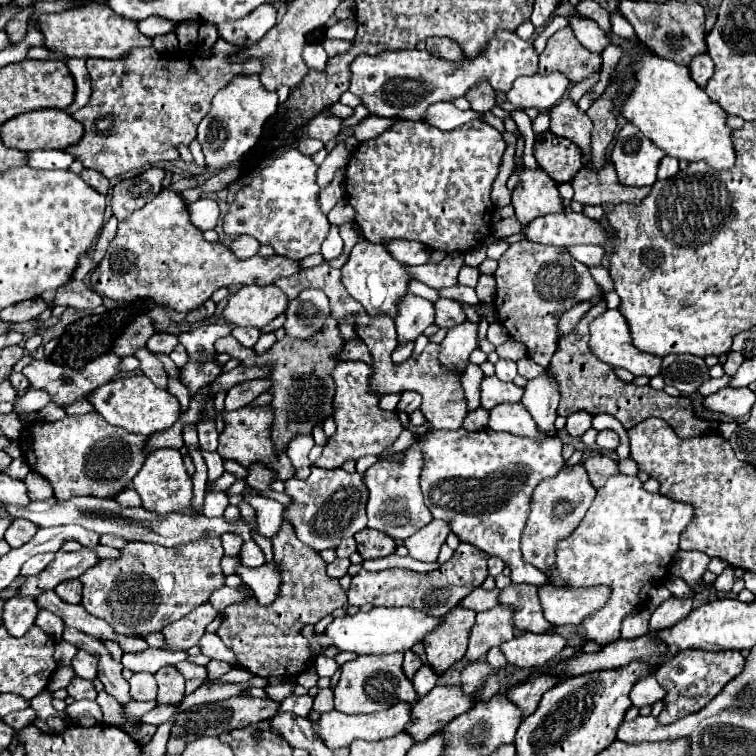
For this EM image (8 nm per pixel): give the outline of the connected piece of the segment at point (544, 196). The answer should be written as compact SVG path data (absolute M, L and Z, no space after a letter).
M525 168L513 190L513 208L515 216L525 226L539 216L561 212L563 200L557 192L557 184L543 170Z

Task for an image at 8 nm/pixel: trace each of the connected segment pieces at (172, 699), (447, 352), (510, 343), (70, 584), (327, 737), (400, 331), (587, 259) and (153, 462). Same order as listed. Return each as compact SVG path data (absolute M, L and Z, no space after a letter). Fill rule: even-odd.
M165 666L155 674L155 680L159 684L159 692L157 692L157 706L159 704L169 704L175 706L183 700L185 696L185 678L179 674L179 670L175 666Z
M465 320L463 324L449 328L445 340L439 344L439 362L449 372L465 372L469 356L477 348L477 324Z
M509 338L501 346L497 346L497 354L499 354L499 358L507 358L507 360L515 360L517 362L517 360L527 356L527 348L525 348L523 342Z
M65 580L59 586L55 586L55 592L61 596L61 600L69 604L81 602L81 590L83 590L83 584L79 580Z
M395 704L387 712L347 716L343 712L331 710L319 718L319 736L327 748L351 746L353 740L383 740L391 738L407 726L411 720L409 704ZM357 736L375 736L375 738L357 738Z
M407 296L403 304L399 304L399 316L395 318L397 326L397 342L407 344L415 342L423 330L433 324L435 318L435 308L429 300L419 298L419 296Z
M569 246L567 252L585 266L599 266L603 264L605 250L601 246Z
M159 448L149 454L145 466L133 480L133 488L139 492L143 500L143 508L157 512L157 514L171 514L171 512L183 512L183 514L193 514L191 510L191 498L193 498L193 488L191 488L191 478L187 476L187 470L181 462L181 454L175 448Z

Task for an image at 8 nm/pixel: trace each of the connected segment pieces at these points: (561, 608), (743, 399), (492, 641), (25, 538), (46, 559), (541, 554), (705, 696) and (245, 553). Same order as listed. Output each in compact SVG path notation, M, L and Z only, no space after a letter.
M551 584L539 590L545 618L553 626L581 624L587 616L601 610L609 600L609 586L593 588L551 588Z
M723 388L707 398L703 398L705 410L713 414L725 414L735 420L749 414L755 404L755 394L749 388Z
M495 606L491 610L477 612L477 622L469 636L467 660L475 662L475 660L483 658L489 652L489 648L499 646L511 638L513 638L511 608Z
M15 520L5 532L5 540L9 542L11 548L19 548L27 544L31 536L35 536L35 532L37 532L37 526L31 524L29 520Z
M49 552L49 554L37 554L37 556L33 556L33 558L29 558L29 560L23 564L23 568L21 568L21 574L23 574L23 576L39 574L41 570L45 570L45 568L47 568L47 564L49 564L53 558L55 558L55 554L53 554L53 552Z
M583 464L563 466L555 478L543 480L535 488L533 498L531 498L531 514L529 514L529 520L523 530L523 538L521 538L523 560L527 564L539 568L541 572L551 574L555 568L557 542L571 536L571 532L579 526L579 522L583 520L585 512L589 510L595 494L597 492L595 492Z
M683 650L675 658L667 660L657 672L657 682L667 688L665 696L665 708L659 716L661 724L671 724L679 718L683 718L689 712L699 712L703 706L717 696L727 682L731 682L735 676L739 676L745 668L745 658L737 650L721 650L721 652L707 652L707 650Z
M255 540L243 542L239 558L241 558L241 564L243 564L243 566L249 566L249 568L257 568L257 566L261 566L261 564L265 562L263 552L261 552L261 548L255 544Z

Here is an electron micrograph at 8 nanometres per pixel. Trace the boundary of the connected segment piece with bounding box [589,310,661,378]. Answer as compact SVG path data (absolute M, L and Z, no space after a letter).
M605 310L601 316L597 316L591 324L589 324L589 330L591 330L591 338L589 338L589 348L591 352L603 360L605 364L609 366L619 366L619 368L625 368L629 370L633 376L647 376L647 378L653 378L659 374L659 364L661 364L661 358L659 356L653 356L653 354L645 354L645 352L639 352L633 344L631 344L631 334L629 334L629 328L627 328L627 320L621 316L619 310Z

